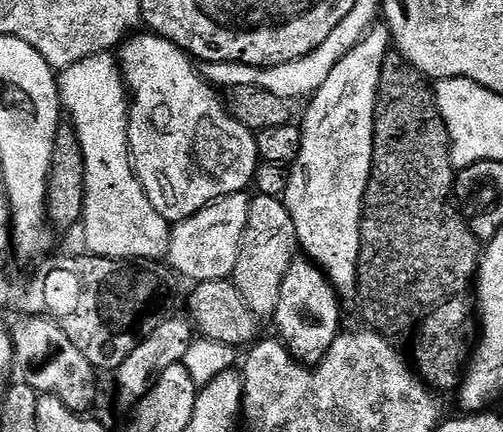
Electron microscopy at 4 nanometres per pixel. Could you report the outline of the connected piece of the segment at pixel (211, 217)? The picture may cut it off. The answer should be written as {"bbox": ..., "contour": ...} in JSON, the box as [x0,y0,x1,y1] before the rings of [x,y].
{"bbox":[166,193,252,283],"contour":[[[247,193],[231,194],[210,203],[202,212],[175,223],[171,227],[166,255],[171,269],[177,275],[189,278],[189,283],[231,279],[238,264],[240,245],[248,227],[252,198]]]}

